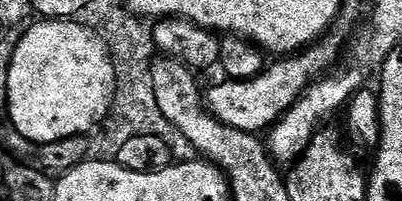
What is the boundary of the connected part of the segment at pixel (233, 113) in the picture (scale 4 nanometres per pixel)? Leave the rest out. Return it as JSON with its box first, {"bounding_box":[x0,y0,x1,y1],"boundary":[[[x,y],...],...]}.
{"bounding_box":[203,31,347,134],"boundary":[[[330,31],[308,49],[274,60],[277,62],[274,65],[272,62],[253,81],[222,80],[222,85],[213,85],[204,94],[203,100],[208,112],[227,127],[235,127],[244,133],[264,134],[266,130],[276,125],[280,117],[305,94],[310,85],[338,64],[346,45],[347,37],[336,31]]]}

